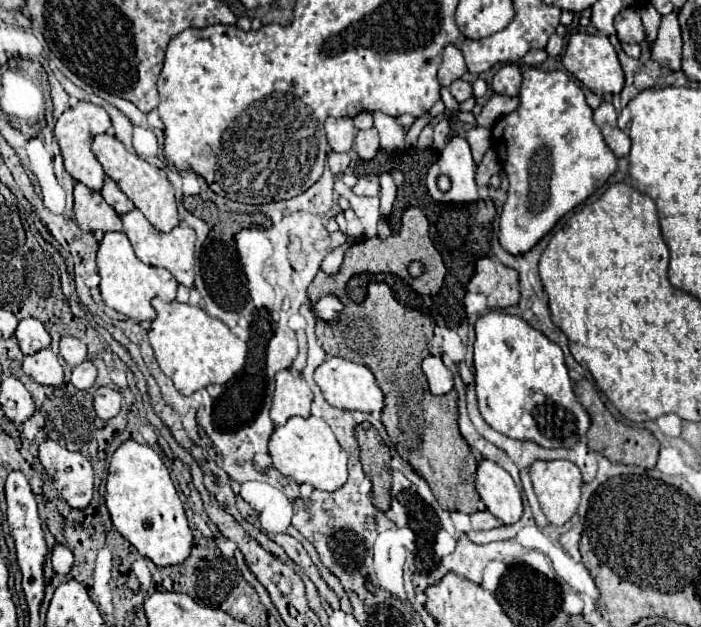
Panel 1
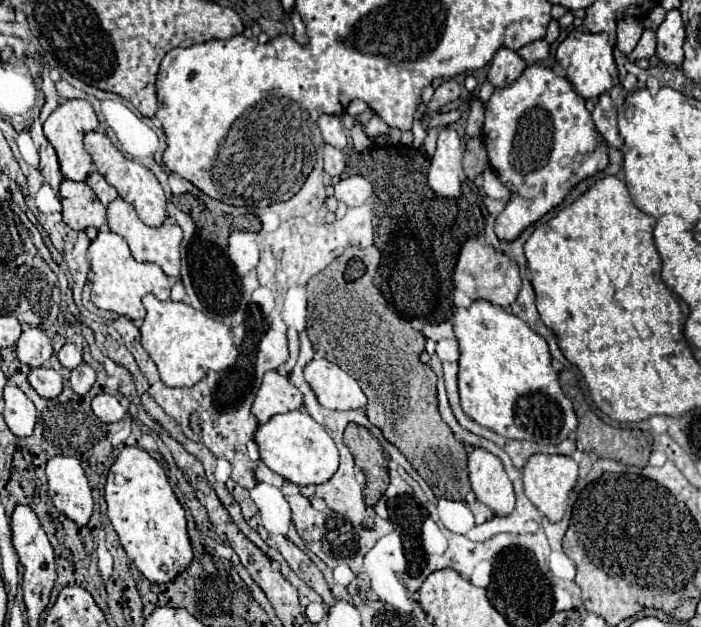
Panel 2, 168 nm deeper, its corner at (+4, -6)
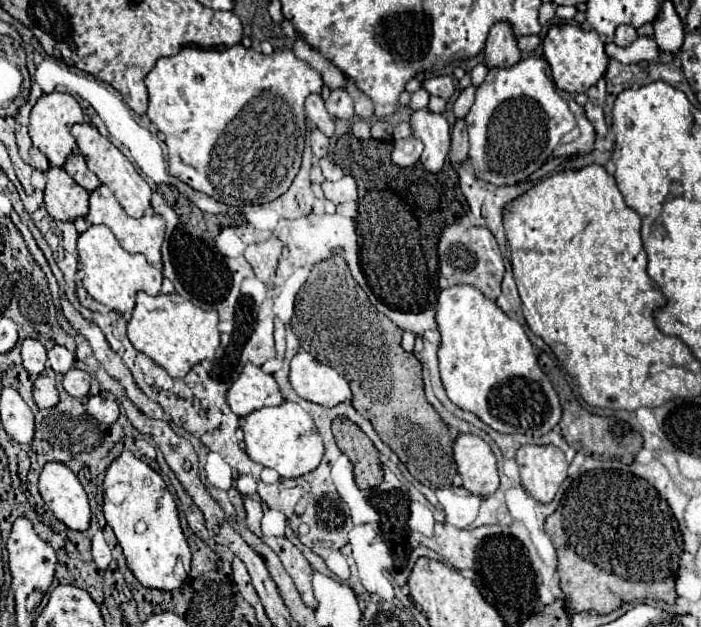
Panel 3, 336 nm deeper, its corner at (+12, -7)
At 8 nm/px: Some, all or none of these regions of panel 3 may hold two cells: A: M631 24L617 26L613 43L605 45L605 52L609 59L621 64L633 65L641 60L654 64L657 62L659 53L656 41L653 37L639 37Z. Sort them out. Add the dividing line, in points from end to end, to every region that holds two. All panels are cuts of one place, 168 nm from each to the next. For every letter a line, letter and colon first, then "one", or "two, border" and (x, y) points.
A: two, border (639, 37), (636, 37), (624, 46), (613, 43)

